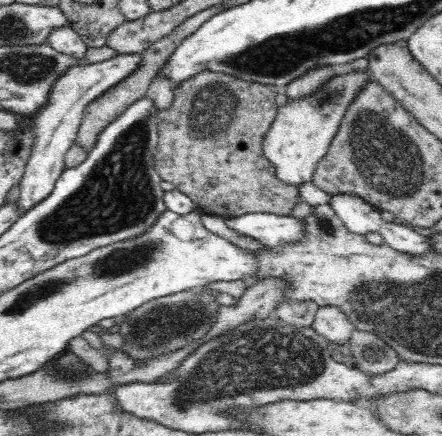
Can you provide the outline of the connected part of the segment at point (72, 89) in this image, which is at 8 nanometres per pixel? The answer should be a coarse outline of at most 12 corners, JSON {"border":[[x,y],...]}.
{"border":[[141,53],[70,67],[36,118],[19,218],[54,190],[86,106]]}

